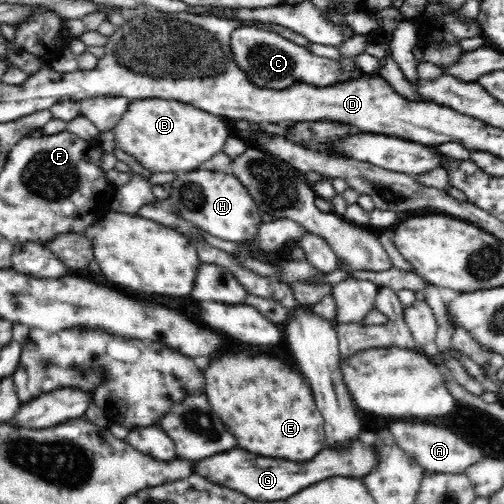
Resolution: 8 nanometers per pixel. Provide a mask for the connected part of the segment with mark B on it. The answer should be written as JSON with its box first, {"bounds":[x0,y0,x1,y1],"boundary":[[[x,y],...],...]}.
{"bounds":[114,98,234,173],"boundary":[[[164,98],[138,99],[131,101],[120,122],[114,128],[114,140],[118,149],[132,155],[142,167],[150,169],[152,173],[176,173],[180,170],[188,172],[198,169],[202,162],[210,160],[216,152],[222,150],[226,140],[234,135],[231,128],[228,130],[228,126],[231,124],[224,117],[212,116],[192,104]]]}

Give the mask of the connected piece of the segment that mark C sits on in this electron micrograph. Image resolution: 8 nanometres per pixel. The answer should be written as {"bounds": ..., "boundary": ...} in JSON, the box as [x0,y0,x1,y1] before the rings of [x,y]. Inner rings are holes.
{"bounds":[230,24,364,89],"boundary":[[[241,24],[236,31],[232,32],[230,38],[235,62],[248,73],[248,79],[258,87],[283,89],[297,82],[327,87],[364,75],[360,69],[356,74],[343,72],[340,60],[316,56],[310,53],[308,48],[298,46],[278,33],[260,30],[247,24]]]}

